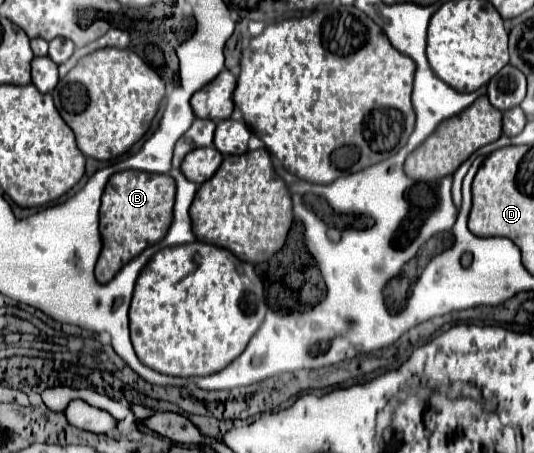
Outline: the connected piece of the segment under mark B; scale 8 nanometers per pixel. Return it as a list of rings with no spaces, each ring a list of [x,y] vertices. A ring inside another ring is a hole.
[[[124,170],[116,172],[108,180],[100,208],[100,232],[104,244],[96,264],[96,280],[100,284],[110,282],[124,264],[128,264],[144,248],[160,242],[166,236],[172,224],[174,196],[176,196],[176,182],[168,174]]]

